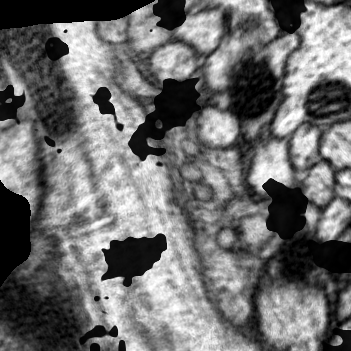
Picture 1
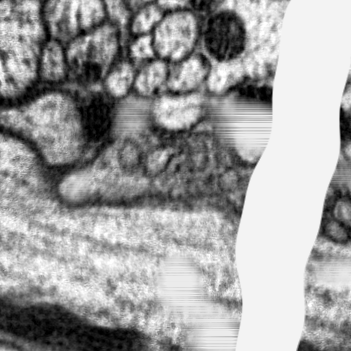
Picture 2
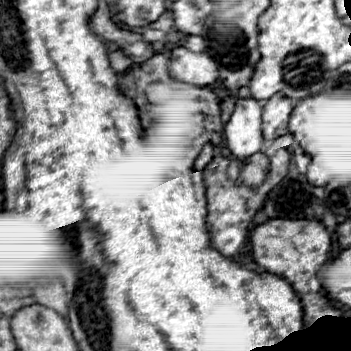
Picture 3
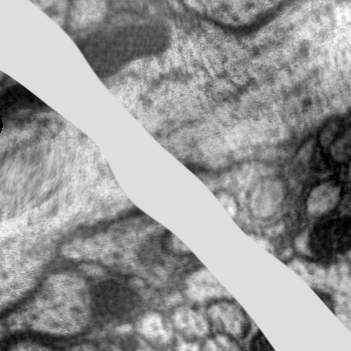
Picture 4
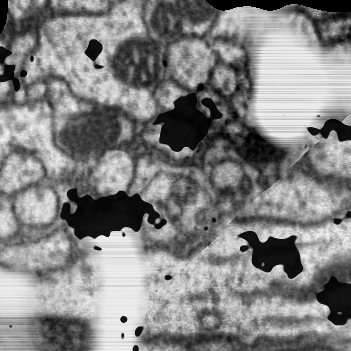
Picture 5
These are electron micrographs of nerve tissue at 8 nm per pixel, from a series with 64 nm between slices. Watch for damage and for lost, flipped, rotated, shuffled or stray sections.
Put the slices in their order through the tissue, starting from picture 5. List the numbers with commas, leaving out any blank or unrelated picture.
5, 1, 3, 2, 4

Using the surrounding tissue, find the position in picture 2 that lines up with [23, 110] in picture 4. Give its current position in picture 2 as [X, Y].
[21, 306]

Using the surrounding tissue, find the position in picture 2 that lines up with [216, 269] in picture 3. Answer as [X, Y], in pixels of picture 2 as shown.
[38, 204]

